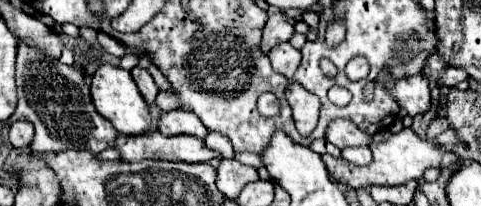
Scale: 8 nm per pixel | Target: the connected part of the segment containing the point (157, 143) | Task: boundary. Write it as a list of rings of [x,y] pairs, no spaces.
[[[148,131],[146,135],[134,135],[134,139],[120,135],[116,141],[116,149],[120,149],[122,161],[142,161],[142,159],[166,159],[166,161],[182,161],[182,163],[208,163],[214,157],[220,157],[216,151],[208,149],[202,139],[194,139],[194,135],[172,135],[166,137],[160,131]]]

